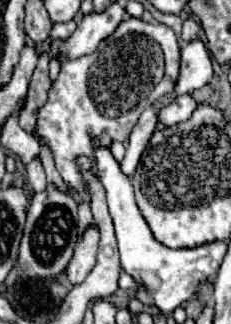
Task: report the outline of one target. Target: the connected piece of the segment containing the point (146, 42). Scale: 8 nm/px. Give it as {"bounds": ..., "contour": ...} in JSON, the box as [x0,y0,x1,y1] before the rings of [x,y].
{"bounds":[33,19,179,193],"contour":[[[125,19],[119,23],[113,35],[109,35],[95,53],[83,55],[75,61],[65,61],[61,65],[59,79],[49,89],[49,99],[43,107],[37,109],[37,123],[33,129],[33,135],[47,143],[47,147],[53,151],[53,159],[57,165],[57,171],[61,173],[63,181],[69,189],[83,193],[89,191],[87,183],[81,179],[83,171],[77,167],[77,157],[87,157],[87,149],[93,145],[109,147],[113,141],[127,143],[131,129],[143,109],[151,103],[155,103],[163,93],[169,93],[175,87],[175,77],[179,75],[179,43],[175,33],[161,23],[145,23],[141,19]]]}

